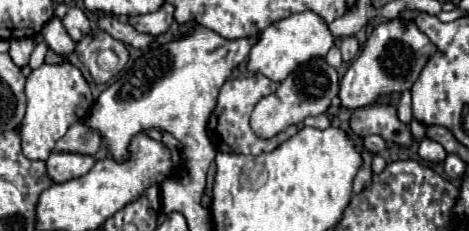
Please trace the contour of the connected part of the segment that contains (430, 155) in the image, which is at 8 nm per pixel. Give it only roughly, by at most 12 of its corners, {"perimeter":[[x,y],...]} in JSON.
{"perimeter":[[423,139],[419,157],[427,163],[441,163],[447,157],[443,145]]}

